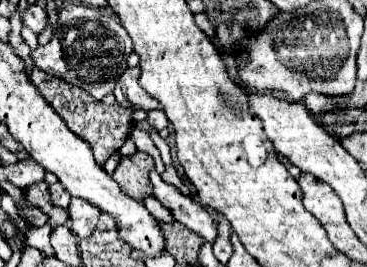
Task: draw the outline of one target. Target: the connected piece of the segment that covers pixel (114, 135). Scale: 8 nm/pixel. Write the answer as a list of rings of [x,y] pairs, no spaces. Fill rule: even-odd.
[[[41,69],[31,71],[31,81],[39,89],[39,93],[47,99],[47,103],[66,122],[67,127],[91,145],[93,155],[99,161],[99,165],[103,165],[107,161],[107,157],[111,157],[111,153],[119,151],[119,147],[123,145],[123,141],[131,133],[131,127],[133,127],[131,109],[121,107],[115,101],[113,93],[105,95],[101,101],[95,101],[87,91],[83,91],[83,89],[79,89],[59,77],[51,77],[51,75],[43,73]]]

